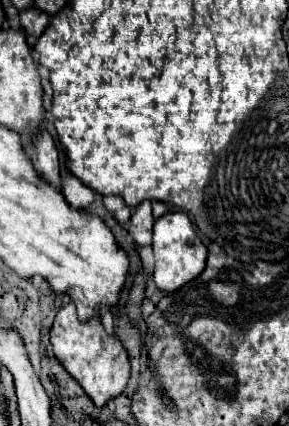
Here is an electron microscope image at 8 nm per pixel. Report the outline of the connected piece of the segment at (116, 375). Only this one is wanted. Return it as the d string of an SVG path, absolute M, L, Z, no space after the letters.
M70 302L56 314L56 320L50 328L50 342L58 362L76 378L76 382L84 388L96 408L102 408L108 400L124 392L130 378L128 354L122 348L120 340L104 330L98 318L80 322L76 316L76 308Z

